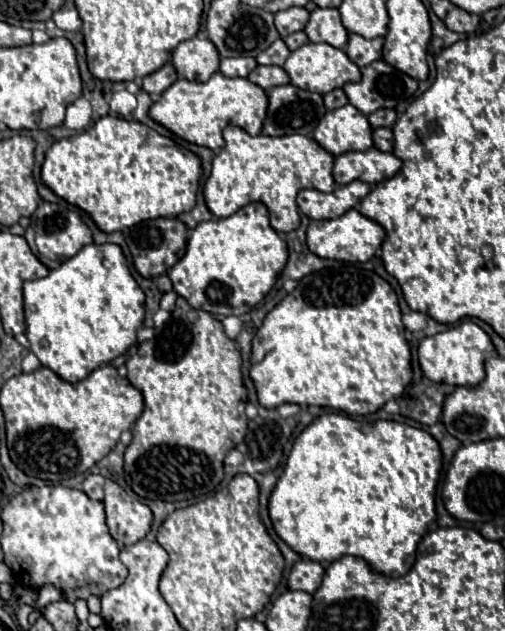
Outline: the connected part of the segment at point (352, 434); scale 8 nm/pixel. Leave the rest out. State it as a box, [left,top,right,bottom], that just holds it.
[268,413,442,577]

